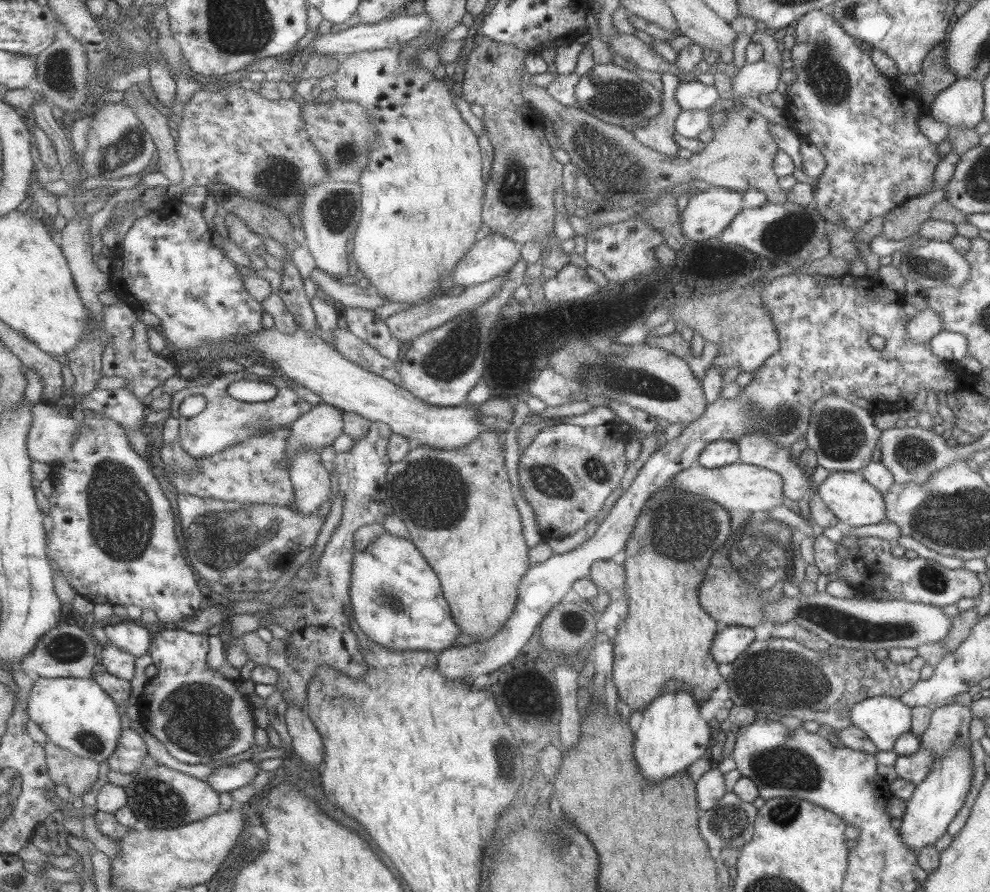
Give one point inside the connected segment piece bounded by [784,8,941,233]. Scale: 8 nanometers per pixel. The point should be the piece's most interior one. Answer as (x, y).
(864, 124)

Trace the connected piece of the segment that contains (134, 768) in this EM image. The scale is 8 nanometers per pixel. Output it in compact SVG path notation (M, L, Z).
M124 728L116 751L108 758L110 770L123 774L137 773L150 755L147 743L137 730Z

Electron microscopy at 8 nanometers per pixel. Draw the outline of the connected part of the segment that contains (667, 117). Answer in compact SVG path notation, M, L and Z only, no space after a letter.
M661 73L662 102L661 113L649 118L645 127L634 126L631 128L635 138L645 146L661 154L675 157L679 149L673 140L673 121L679 114L680 108L674 99L674 90L679 82L677 76Z

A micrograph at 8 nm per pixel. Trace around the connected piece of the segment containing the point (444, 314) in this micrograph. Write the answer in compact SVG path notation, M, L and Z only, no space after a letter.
M502 274L489 282L483 284L466 287L465 291L459 295L442 295L439 294L431 300L420 302L411 306L410 309L405 309L397 313L393 313L386 319L386 323L391 329L391 334L401 341L414 341L422 334L429 333L430 330L435 330L439 326L443 326L448 320L455 318L465 312L466 310L476 309L481 306L488 298L491 298L497 291L501 290L502 284L506 281L506 274Z

